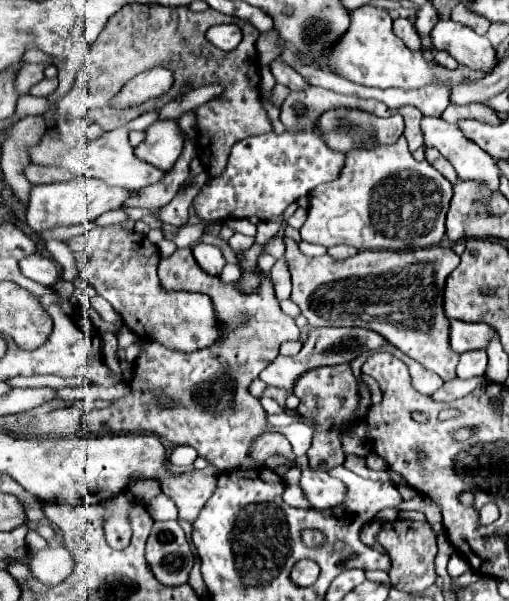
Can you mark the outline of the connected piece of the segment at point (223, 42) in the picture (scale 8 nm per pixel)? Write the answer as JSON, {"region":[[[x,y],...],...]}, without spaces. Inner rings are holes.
{"region":[[[220,24],[216,28],[210,28],[206,32],[206,38],[215,47],[228,52],[238,46],[238,42],[242,40],[242,32],[236,24]]]}

